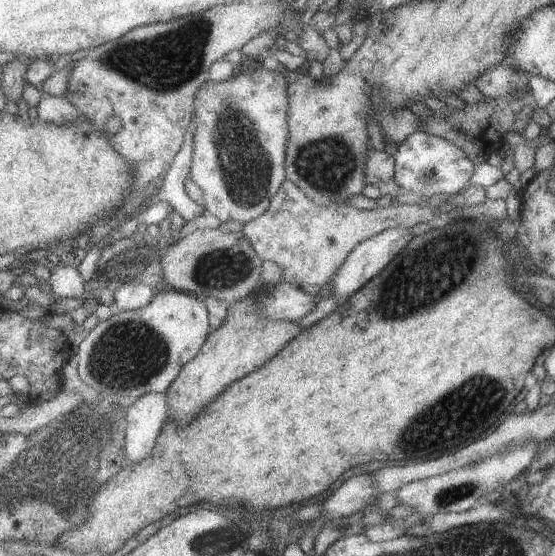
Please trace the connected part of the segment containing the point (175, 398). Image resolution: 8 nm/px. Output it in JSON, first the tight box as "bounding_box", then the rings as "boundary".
{"bounding_box":[170,292,304,427],"boundary":[[[255,292],[241,303],[229,306],[229,315],[225,325],[219,327],[209,337],[203,351],[186,365],[178,380],[170,387],[170,417],[181,427],[189,427],[189,423],[193,425],[199,419],[199,415],[215,399],[219,399],[219,396],[225,393],[235,381],[239,381],[239,379],[251,375],[253,371],[261,369],[263,365],[267,365],[273,357],[279,356],[279,353],[291,341],[304,332],[298,322],[263,320],[258,315],[257,296],[257,292]]]}

